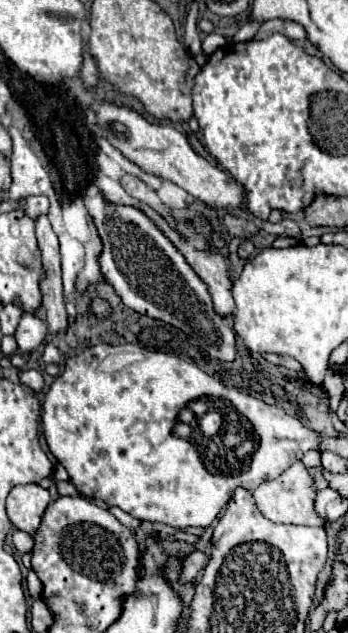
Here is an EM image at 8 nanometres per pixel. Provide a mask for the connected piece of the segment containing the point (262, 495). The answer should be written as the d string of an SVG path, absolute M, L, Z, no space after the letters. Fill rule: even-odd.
M294 462L286 472L282 472L278 478L268 480L260 484L254 490L256 504L260 512L280 524L314 524L314 526L324 526L328 520L322 520L318 512L314 510L314 496L316 496L316 486L314 486L314 476L302 462Z

